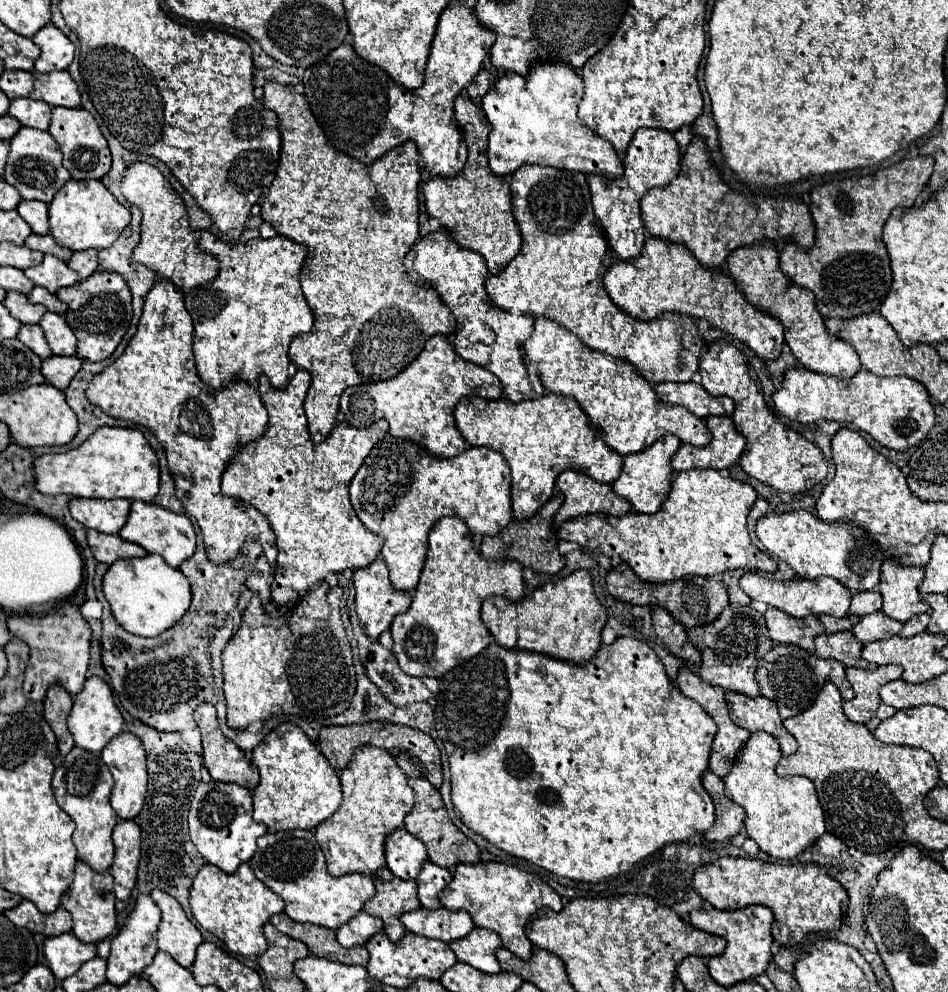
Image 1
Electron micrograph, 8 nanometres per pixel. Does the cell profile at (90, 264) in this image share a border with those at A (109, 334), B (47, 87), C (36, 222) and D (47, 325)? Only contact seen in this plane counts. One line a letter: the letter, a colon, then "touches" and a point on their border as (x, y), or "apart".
A: touches (87, 276)
B: apart
C: apart
D: apart

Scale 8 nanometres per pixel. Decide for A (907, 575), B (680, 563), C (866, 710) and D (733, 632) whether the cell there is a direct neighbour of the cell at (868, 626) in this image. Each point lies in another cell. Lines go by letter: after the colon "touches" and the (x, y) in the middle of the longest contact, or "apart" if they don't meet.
A: touches (891, 617)
B: apart
C: apart
D: apart

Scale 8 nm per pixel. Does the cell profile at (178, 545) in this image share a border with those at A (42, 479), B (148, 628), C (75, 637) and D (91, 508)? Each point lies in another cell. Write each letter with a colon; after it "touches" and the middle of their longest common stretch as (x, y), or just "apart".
A: touches (141, 500)
B: touches (164, 560)
C: apart
D: touches (127, 517)

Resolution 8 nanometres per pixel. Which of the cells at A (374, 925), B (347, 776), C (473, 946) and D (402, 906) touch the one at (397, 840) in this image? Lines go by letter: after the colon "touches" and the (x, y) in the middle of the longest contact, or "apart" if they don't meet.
A: apart
B: touches (385, 843)
C: apart
D: touches (397, 875)

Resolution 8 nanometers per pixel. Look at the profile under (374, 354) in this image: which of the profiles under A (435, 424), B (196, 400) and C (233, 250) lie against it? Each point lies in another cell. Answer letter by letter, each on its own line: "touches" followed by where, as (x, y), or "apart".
A: touches (397, 374)
B: apart
C: touches (301, 291)

